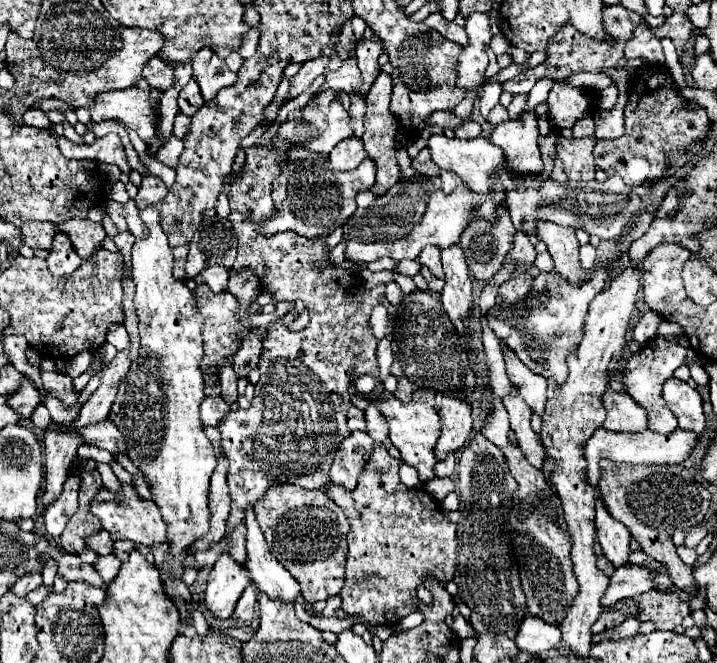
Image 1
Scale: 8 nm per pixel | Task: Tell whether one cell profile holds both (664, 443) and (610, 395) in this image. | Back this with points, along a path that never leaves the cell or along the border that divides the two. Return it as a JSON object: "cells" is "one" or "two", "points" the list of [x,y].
{"cells":"two","points":[[602,427],[605,428],[605,430],[612,430],[613,432],[620,433],[637,433],[647,429]]}

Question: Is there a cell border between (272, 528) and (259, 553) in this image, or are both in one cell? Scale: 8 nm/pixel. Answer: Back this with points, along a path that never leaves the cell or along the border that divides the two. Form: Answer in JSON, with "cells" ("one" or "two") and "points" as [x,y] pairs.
{"cells":"two","points":[[253,506],[257,522],[265,535],[269,550],[300,584],[301,593]]}

